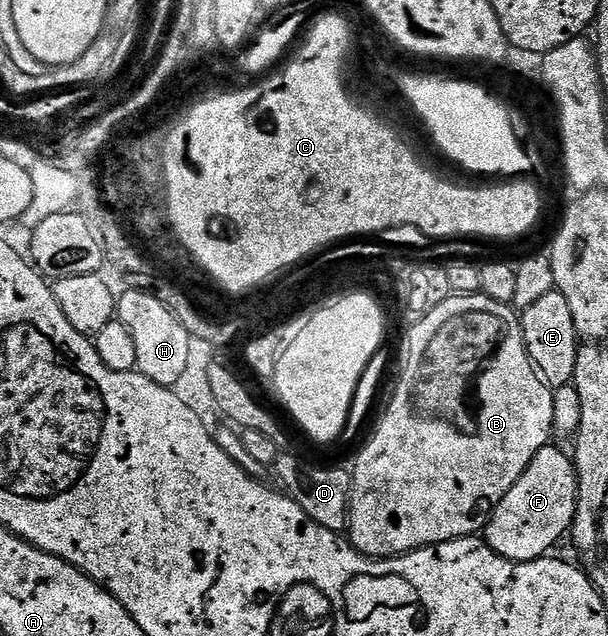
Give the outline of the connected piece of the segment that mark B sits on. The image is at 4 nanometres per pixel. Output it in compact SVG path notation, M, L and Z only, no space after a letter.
M451 295L443 303L439 303L439 307L435 307L435 311L431 311L425 317L416 318L412 322L413 326L409 329L409 342L405 345L405 362L401 365L401 381L405 384L405 389L401 389L389 401L389 406L383 409L380 414L377 427L373 430L371 436L360 446L361 454L357 457L357 462L351 465L351 476L353 478L353 488L349 491L349 528L347 530L347 540L354 549L358 549L363 555L368 557L401 557L404 553L413 553L416 549L422 549L428 545L438 545L439 543L447 543L454 541L460 537L471 537L480 534L484 530L485 524L489 521L489 515L493 512L494 507L501 502L503 495L507 495L507 491L511 491L511 487L519 479L519 475L523 475L523 471L527 471L527 463L531 463L531 459L535 459L535 455L544 445L550 444L553 432L553 390L541 380L537 374L536 367L531 363L531 359L525 350L525 340L523 339L523 331L521 330L521 318L510 306L503 303L495 303L495 299L487 299L480 295Z

